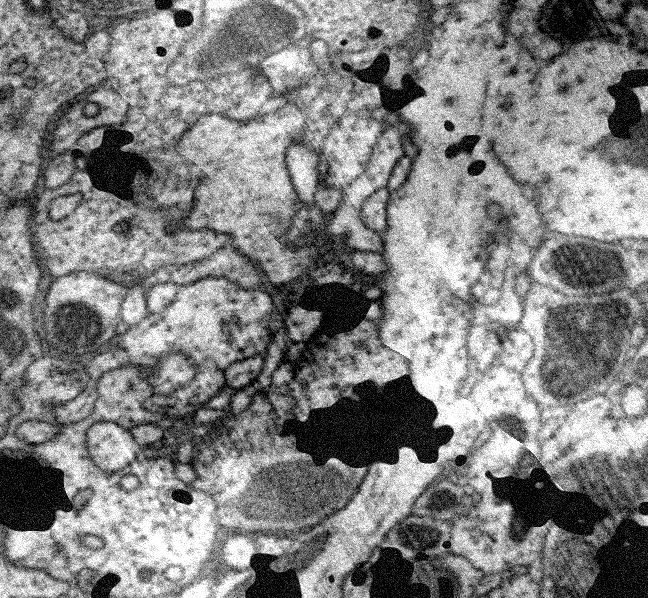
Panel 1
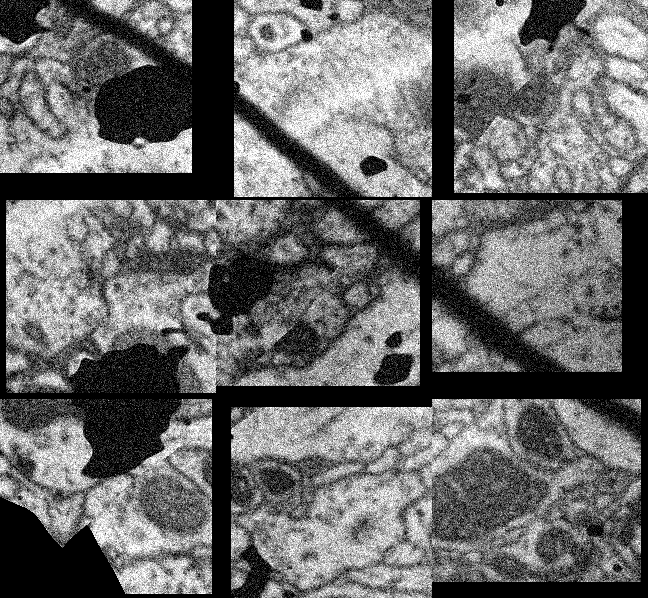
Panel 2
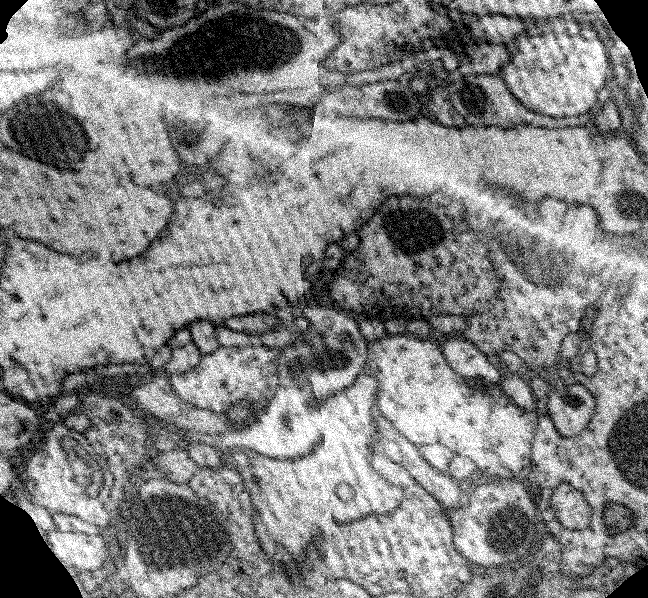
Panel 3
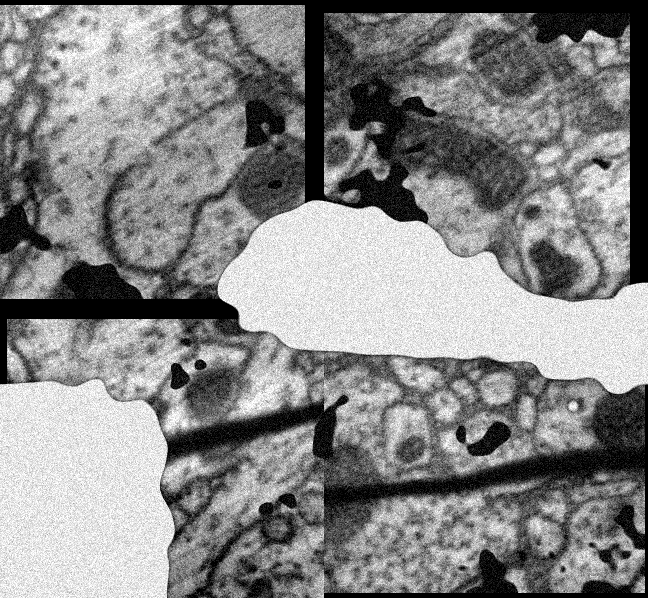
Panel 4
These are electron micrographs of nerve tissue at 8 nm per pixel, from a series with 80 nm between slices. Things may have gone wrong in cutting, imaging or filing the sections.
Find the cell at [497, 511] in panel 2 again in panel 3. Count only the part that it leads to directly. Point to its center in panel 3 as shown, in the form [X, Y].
[230, 56]

